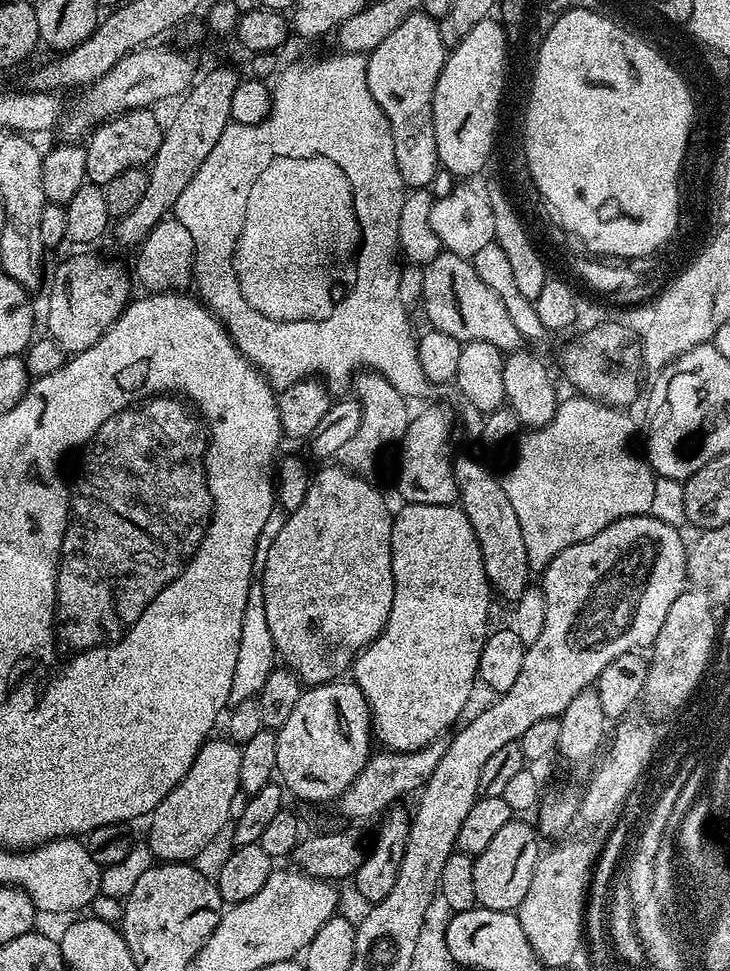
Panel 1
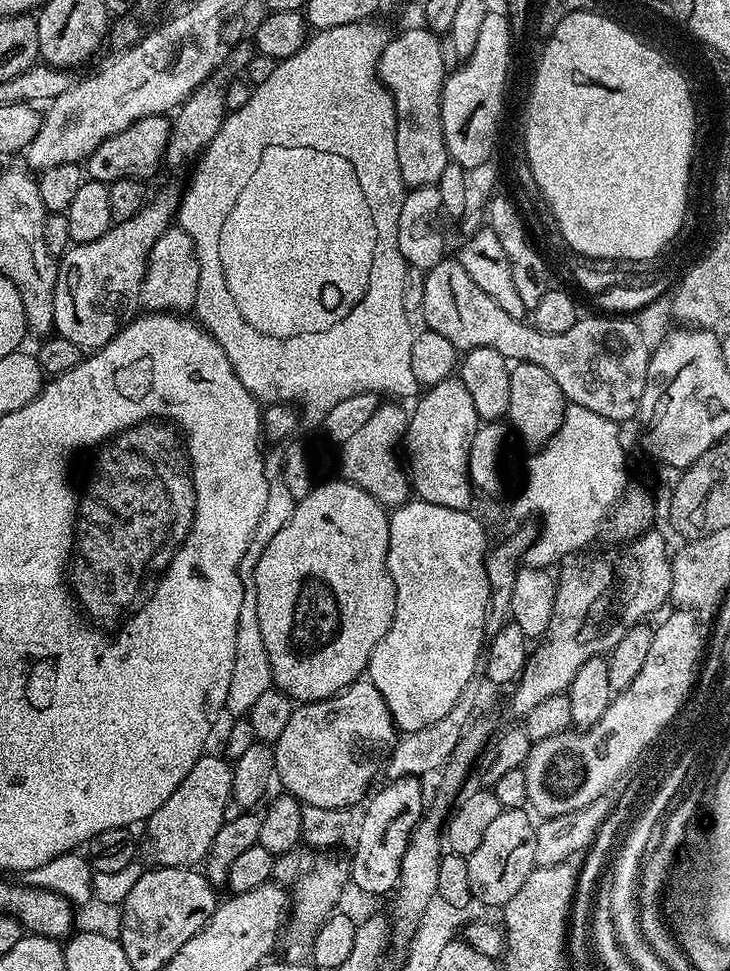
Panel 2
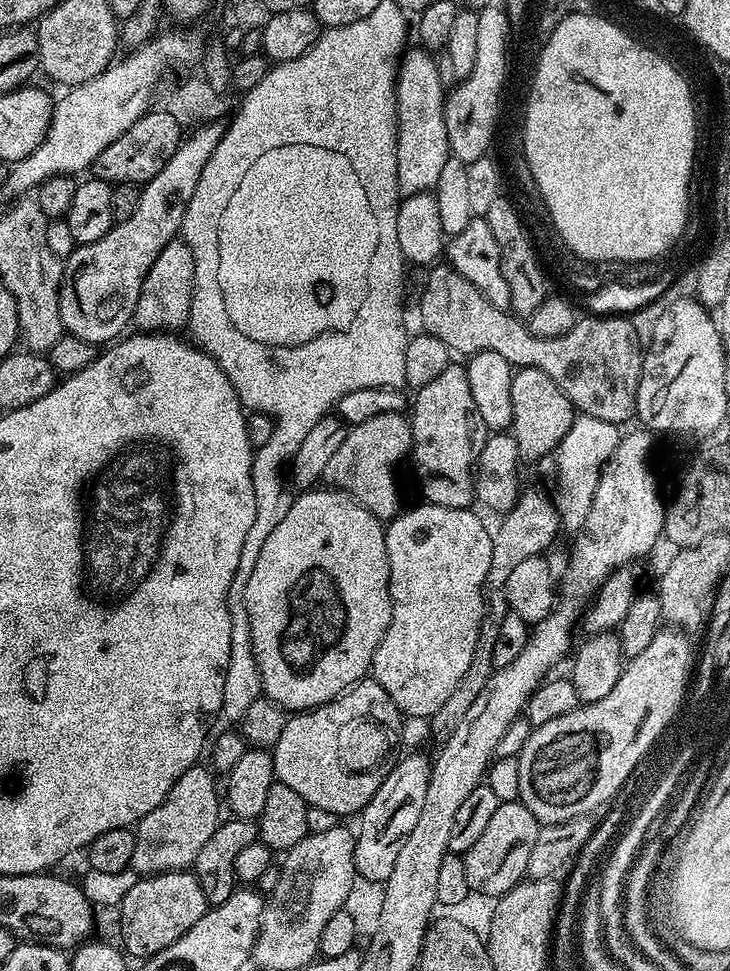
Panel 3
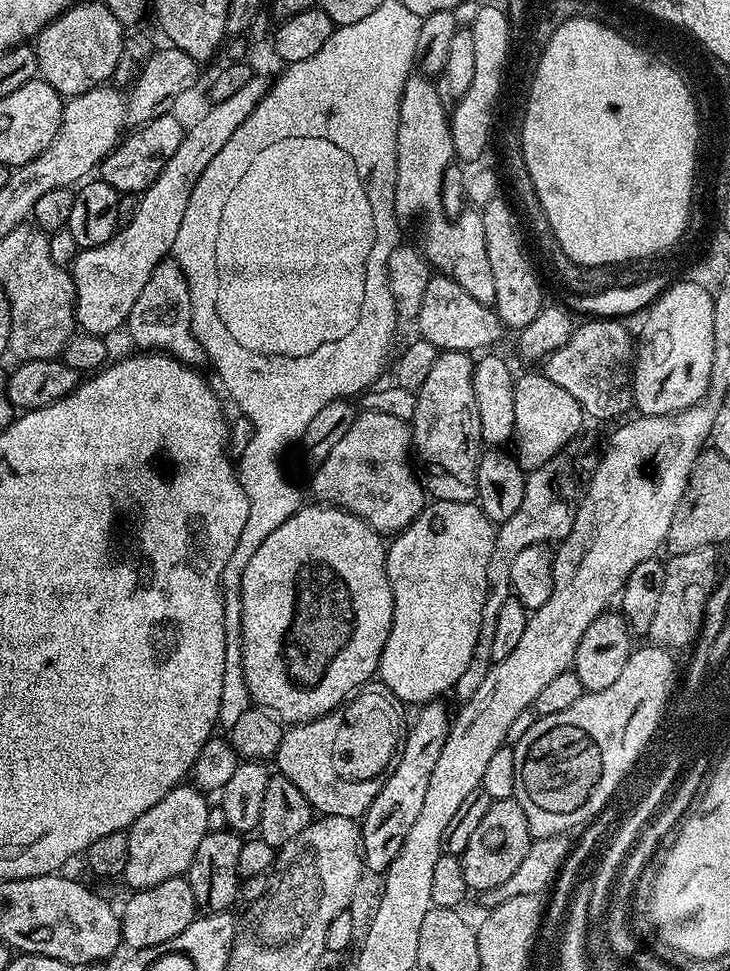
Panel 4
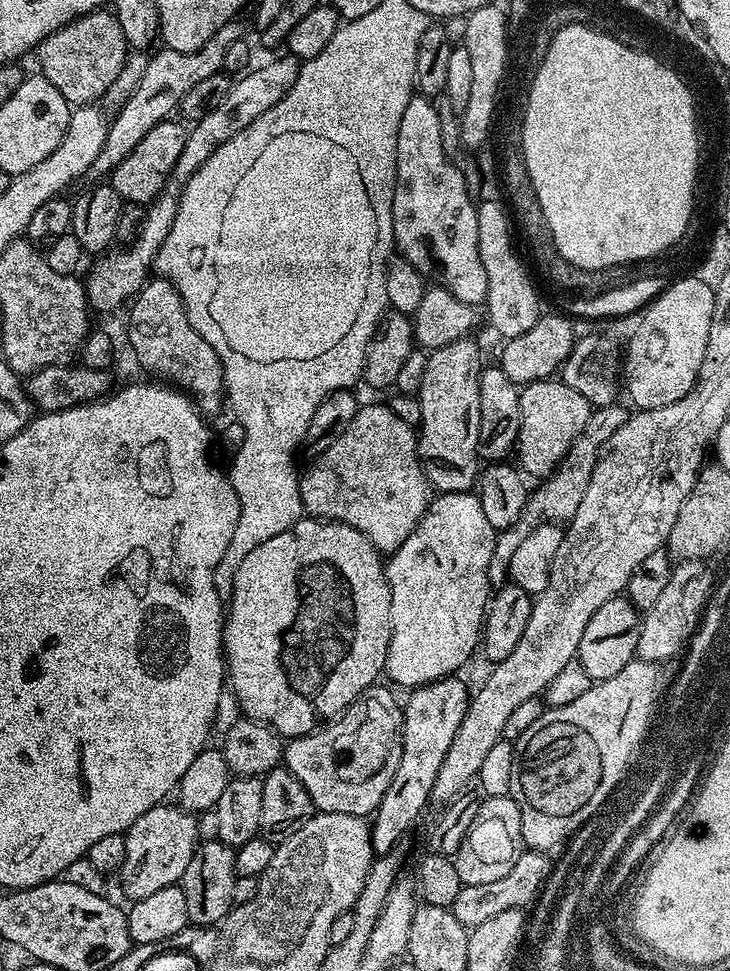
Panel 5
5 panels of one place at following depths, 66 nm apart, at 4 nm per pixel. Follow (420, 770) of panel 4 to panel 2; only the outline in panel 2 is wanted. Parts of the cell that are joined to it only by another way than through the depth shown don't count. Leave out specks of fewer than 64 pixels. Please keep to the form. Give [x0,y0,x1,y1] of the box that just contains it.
[350,776,426,896]

